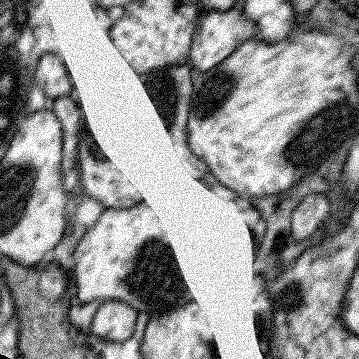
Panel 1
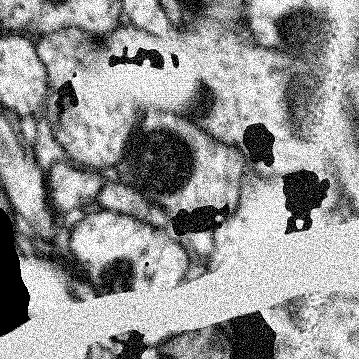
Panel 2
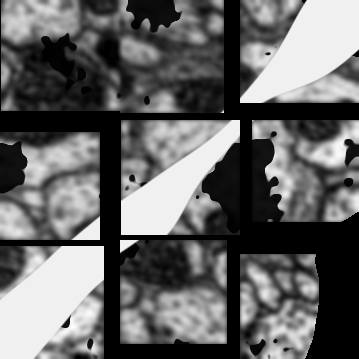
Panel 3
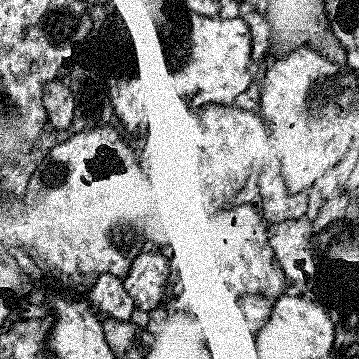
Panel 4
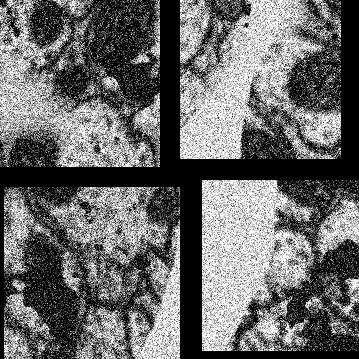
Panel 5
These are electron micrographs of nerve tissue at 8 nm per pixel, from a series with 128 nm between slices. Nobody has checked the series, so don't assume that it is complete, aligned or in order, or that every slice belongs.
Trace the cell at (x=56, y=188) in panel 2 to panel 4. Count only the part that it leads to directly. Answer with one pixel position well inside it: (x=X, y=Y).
(x=290, y=245)

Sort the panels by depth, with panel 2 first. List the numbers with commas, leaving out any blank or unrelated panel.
2, 1, 3, 5, 4

